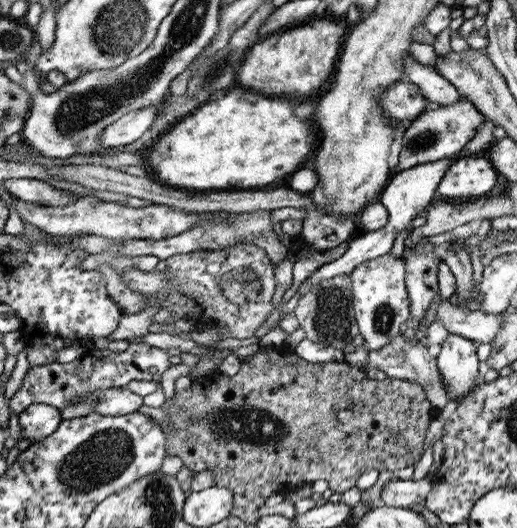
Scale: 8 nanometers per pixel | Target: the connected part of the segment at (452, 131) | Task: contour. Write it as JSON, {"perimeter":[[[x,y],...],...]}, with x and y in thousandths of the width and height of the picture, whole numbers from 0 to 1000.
{"perimeter":[[[894,186],[874,199],[849,203],[832,199],[818,208],[816,218],[799,227],[799,237],[785,244],[779,282],[772,290],[772,311],[760,320],[760,328],[768,330],[812,311],[892,292],[896,278],[911,269],[913,261],[919,261],[925,244],[936,237],[936,225],[936,216],[928,214],[925,205],[903,186]]]}

